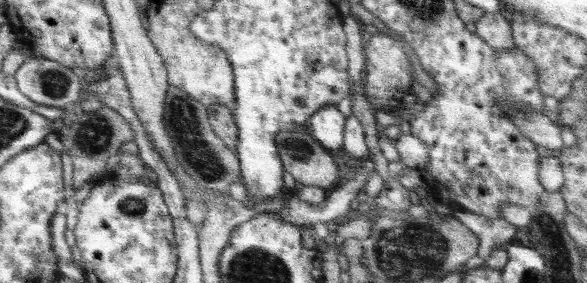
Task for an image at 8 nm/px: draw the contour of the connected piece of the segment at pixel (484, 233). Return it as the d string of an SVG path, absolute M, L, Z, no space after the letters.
M455 209L453 216L477 236L477 256L483 260L487 260L497 246L510 244L517 230L504 219L489 219L461 209Z

